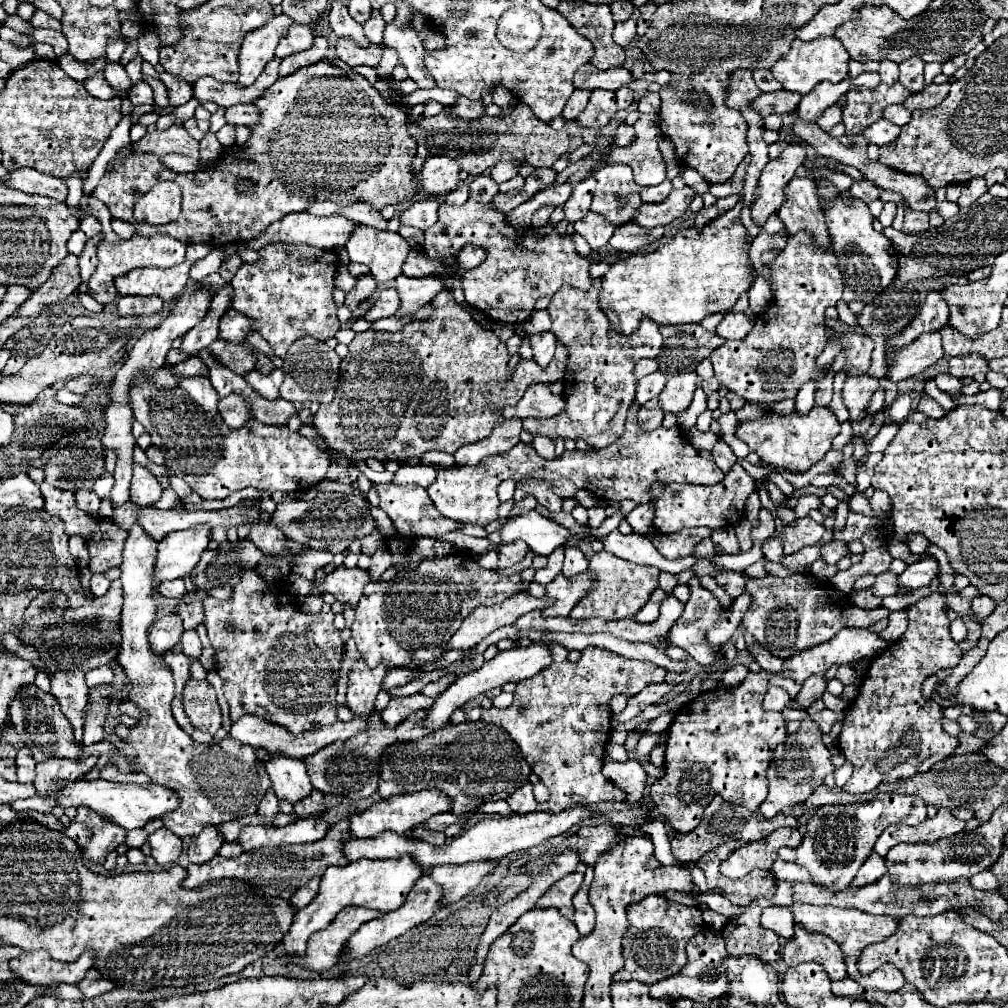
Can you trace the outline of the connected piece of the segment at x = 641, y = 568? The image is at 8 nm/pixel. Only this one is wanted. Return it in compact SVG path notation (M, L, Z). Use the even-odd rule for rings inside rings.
M601 551L589 559L589 573L595 575L593 589L573 607L573 611L569 613L571 619L591 619L591 617L627 619L631 617L633 613L637 613L637 609L641 609L647 603L649 595L657 587L659 569L649 567L649 565L637 565L625 559L619 559L607 551Z

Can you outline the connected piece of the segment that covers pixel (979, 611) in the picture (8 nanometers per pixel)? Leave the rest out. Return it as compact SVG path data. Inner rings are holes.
M977 597L971 601L971 611L973 611L975 619L983 619L993 611L993 605L997 605L997 603L991 601L989 597Z

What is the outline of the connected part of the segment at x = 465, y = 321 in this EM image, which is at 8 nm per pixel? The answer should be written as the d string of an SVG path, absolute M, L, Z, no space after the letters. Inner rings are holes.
M447 291L439 293L429 305L431 305L431 317L429 319L415 319L415 321L407 323L401 331L395 331L395 333L391 333L391 331L363 331L363 333L357 333L355 339L349 343L349 355L345 359L341 359L337 393L335 393L335 397L333 397L333 401L329 405L319 405L319 411L313 417L313 425L327 439L327 445L331 449L345 453L351 459L369 459L369 457L373 457L373 459L379 459L379 461L387 461L387 459L391 459L391 461L405 461L407 457L419 459L425 451L431 451L431 449L437 449L437 451L443 451L443 453L455 453L461 445L479 441L481 437L487 437L491 433L493 425L497 421L503 421L503 417L497 413L497 409L501 409L505 405L515 405L521 399L521 393L525 393L527 385L531 385L531 383L553 383L557 379L563 379L565 361L567 361L567 349L565 349L563 343L557 343L555 357L553 357L553 361L551 361L547 371L537 367L537 363L533 359L531 361L521 359L517 363L515 371L513 371L513 377L507 379L511 355L507 351L507 345L491 329L481 327L479 323L475 323L475 319L463 307L459 307Z

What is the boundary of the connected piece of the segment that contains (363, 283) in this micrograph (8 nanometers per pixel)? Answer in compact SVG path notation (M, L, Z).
M367 273L367 275L359 275L355 287L353 287L353 289L347 293L347 297L345 297L345 305L353 311L363 299L369 299L369 297L373 295L375 289L377 289L377 281L373 279L371 273Z

